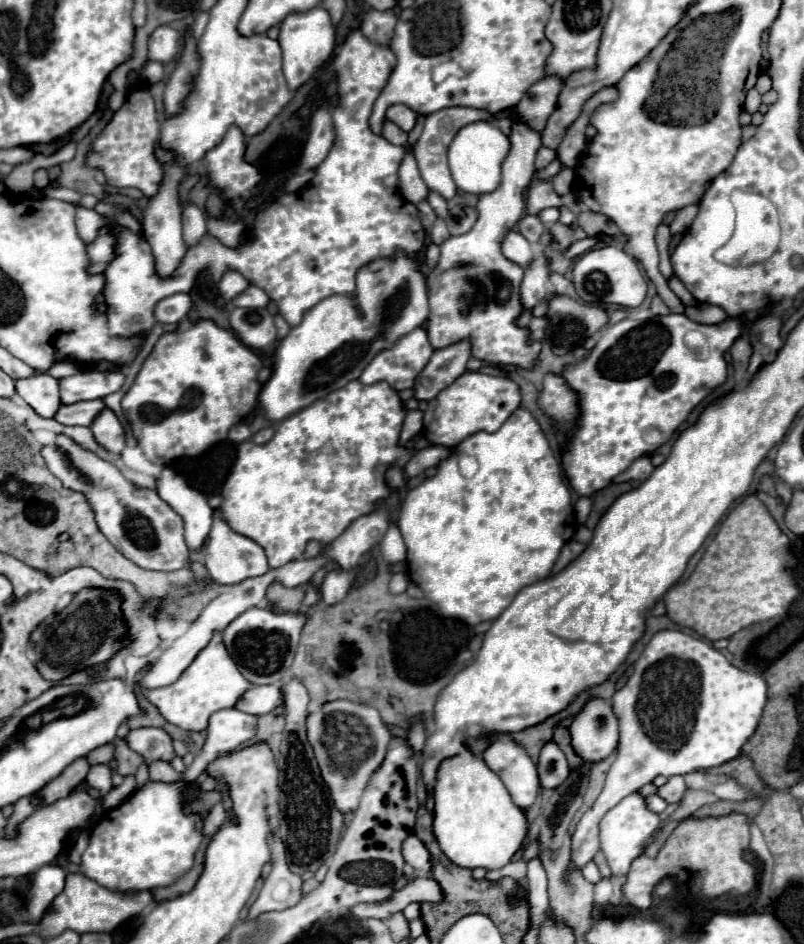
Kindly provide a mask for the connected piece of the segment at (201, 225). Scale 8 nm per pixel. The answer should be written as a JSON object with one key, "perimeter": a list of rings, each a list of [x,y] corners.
{"perimeter":[[[193,203],[185,205],[183,207],[183,239],[185,239],[185,243],[197,245],[205,233],[207,233],[205,213]]]}

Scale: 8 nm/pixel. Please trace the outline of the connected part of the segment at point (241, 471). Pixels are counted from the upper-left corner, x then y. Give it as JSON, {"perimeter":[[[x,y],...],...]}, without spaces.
{"perimeter":[[[353,381],[331,391],[325,399],[317,399],[317,403],[279,421],[275,437],[269,443],[255,445],[253,441],[243,441],[239,445],[237,461],[221,491],[223,503],[219,511],[223,519],[233,531],[253,539],[265,549],[271,569],[301,559],[305,545],[311,539],[321,545],[331,543],[353,519],[369,513],[377,501],[389,501],[393,509],[391,521],[397,521],[399,495],[387,484],[385,469],[393,463],[405,467],[411,457],[411,453],[397,443],[403,417],[403,403],[385,381],[373,385]]]}

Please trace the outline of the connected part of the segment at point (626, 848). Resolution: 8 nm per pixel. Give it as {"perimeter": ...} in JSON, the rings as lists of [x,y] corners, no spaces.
{"perimeter":[[[639,793],[627,795],[617,807],[609,809],[599,825],[599,837],[601,837],[601,851],[607,857],[607,863],[613,871],[613,875],[625,875],[629,871],[631,861],[643,853],[643,847],[653,841],[653,835],[659,827],[659,815],[651,813],[645,807],[645,799]]]}

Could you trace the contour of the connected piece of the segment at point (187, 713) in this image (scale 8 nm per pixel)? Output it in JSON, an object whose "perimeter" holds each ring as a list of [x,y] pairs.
{"perimeter":[[[219,631],[213,633],[207,647],[203,647],[193,663],[181,673],[181,677],[167,687],[159,689],[145,689],[139,687],[139,691],[147,697],[149,703],[157,707],[157,711],[173,725],[185,729],[185,731],[203,731],[207,727],[207,719],[213,711],[233,707],[235,701],[251,687],[251,683],[237,671],[237,665],[233,663],[231,655],[225,651],[223,637]]]}

